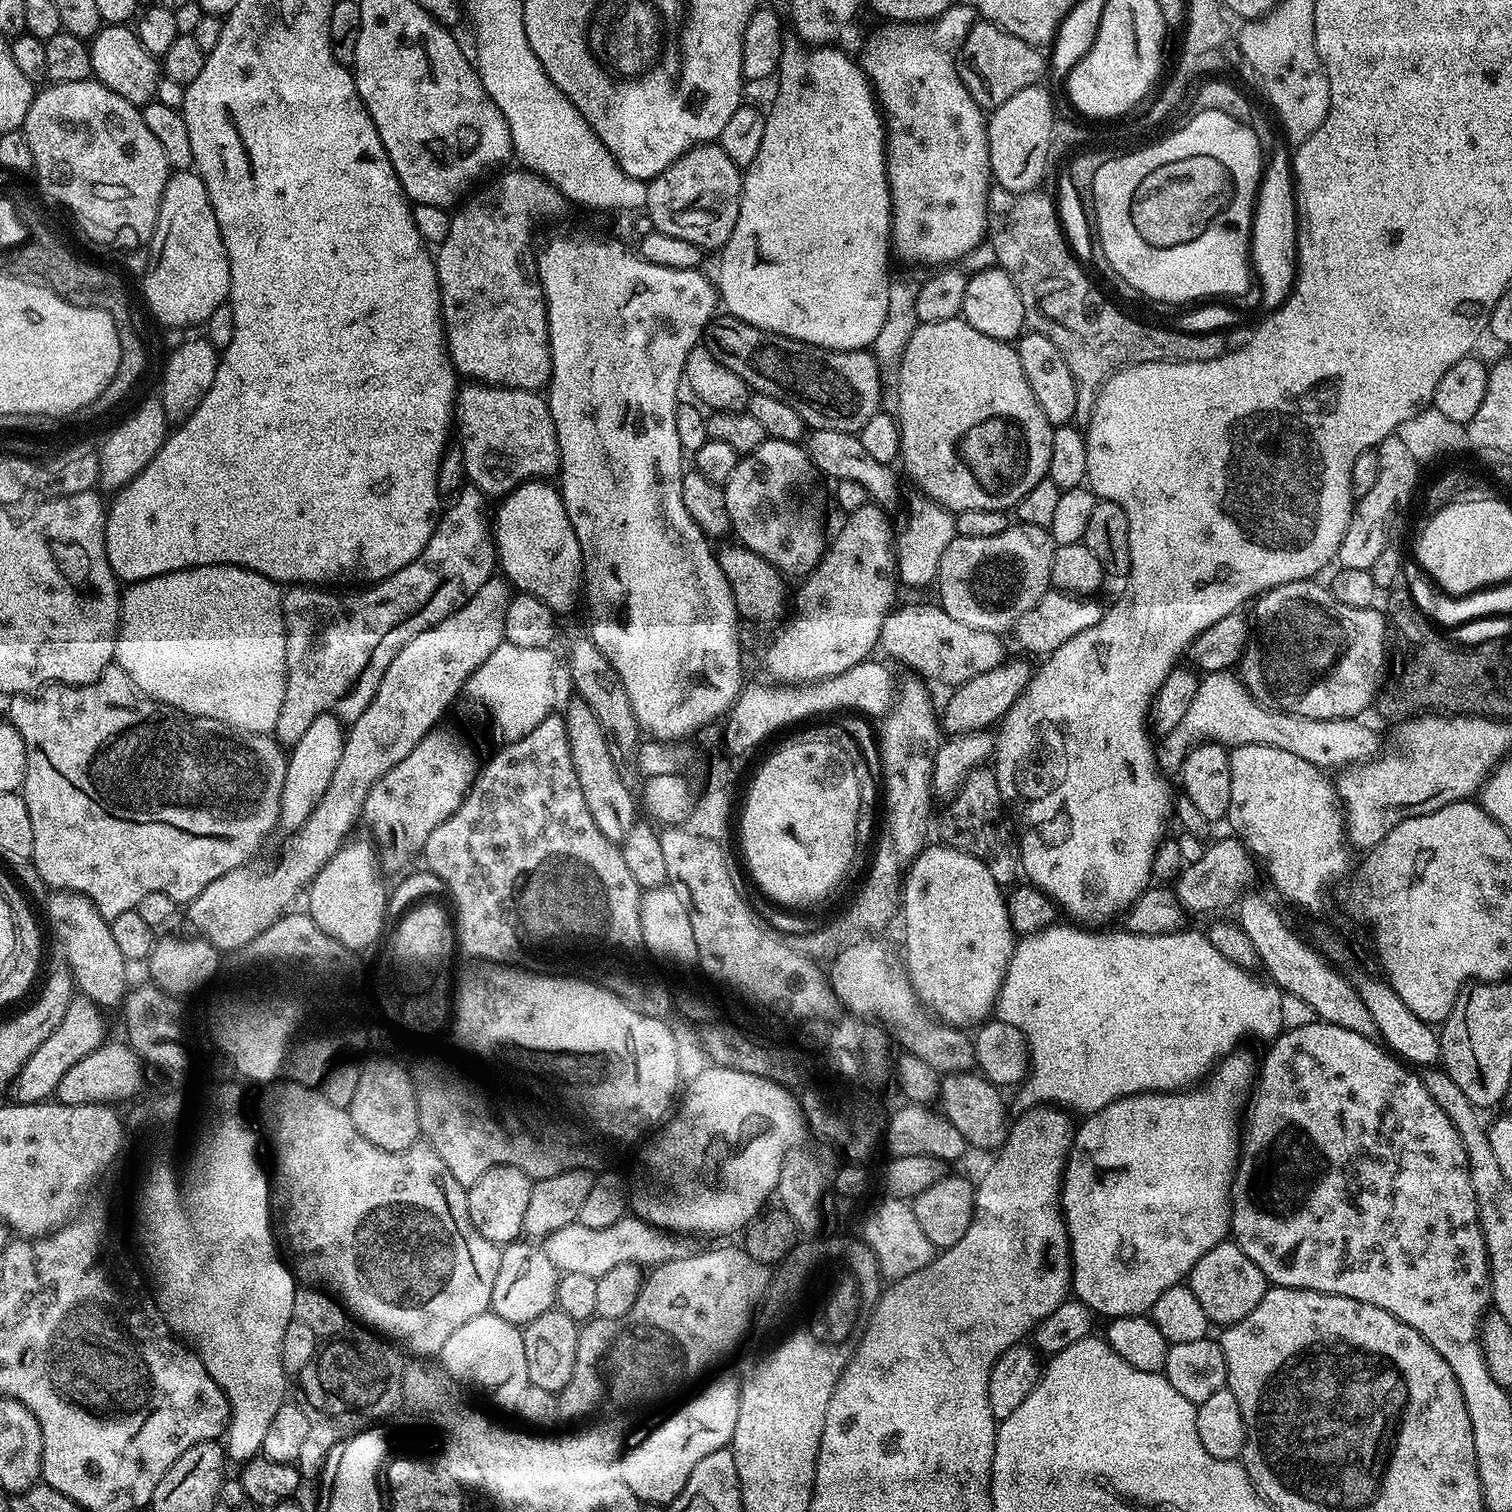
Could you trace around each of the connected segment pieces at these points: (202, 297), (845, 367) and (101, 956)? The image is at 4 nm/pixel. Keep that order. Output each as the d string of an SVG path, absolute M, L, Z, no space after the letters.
M176 170L169 175L164 193L162 194L162 202L158 210L158 218L156 219L156 232L150 241L151 264L148 272L142 277L144 283L144 300L148 303L148 308L161 320L164 328L180 327L192 330L195 324L200 326L207 325L210 314L214 314L214 310L218 310L218 306L222 306L228 300L228 291L230 290L230 262L228 261L228 251L222 242L222 234L218 230L218 218L214 218L214 210L210 206L210 194L206 194L206 186L202 182L202 178L196 175L192 170Z
M720 314L708 325L706 333L708 349L722 362L748 383L752 392L770 394L770 398L778 398L778 402L786 402L790 410L794 410L804 419L809 429L836 430L859 434L862 426L870 422L882 411L880 395L884 392L884 384L880 381L882 367L871 351L859 348L849 352L836 352L832 348L819 348L817 344L807 344L795 340L792 336L769 334L756 327L755 324L742 322L737 316Z
M56 890L48 900L48 920L56 927L56 936L64 947L63 959L68 961L68 969L76 983L79 995L91 1002L96 1008L106 1010L123 1005L129 991L129 961L122 958L118 945L110 935L110 923L84 896L76 892Z

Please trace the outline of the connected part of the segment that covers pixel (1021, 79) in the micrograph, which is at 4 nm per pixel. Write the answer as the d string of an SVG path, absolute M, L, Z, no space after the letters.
M978 20L972 25L967 38L960 46L958 67L963 84L976 104L981 109L991 110L1020 90L1037 85L1043 74L1045 77L1048 62L1041 49L1022 42L1020 38L1014 37L996 24Z

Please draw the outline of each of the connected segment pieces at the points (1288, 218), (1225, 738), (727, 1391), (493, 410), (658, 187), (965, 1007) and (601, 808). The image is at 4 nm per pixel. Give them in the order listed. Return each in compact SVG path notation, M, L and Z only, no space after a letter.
M1282 146L1276 147L1273 154L1270 154L1264 173L1268 180L1264 183L1259 219L1255 227L1256 258L1260 264L1260 275L1264 276L1264 288L1268 288L1268 292L1264 292L1268 296L1268 304L1279 308L1295 284L1296 199L1290 152Z
M1235 671L1205 672L1200 676L1198 694L1194 694L1194 702L1190 702L1190 710L1186 710L1182 722L1178 722L1178 726L1155 745L1156 767L1165 778L1179 777L1189 748L1201 740L1222 744L1229 749L1247 744L1278 746L1278 750L1306 758L1306 762L1315 768L1344 770L1357 762L1371 761L1381 751L1375 734L1362 721L1360 718L1308 720L1305 716L1292 716L1288 712L1273 712L1270 708L1263 708L1248 693Z
M733 1379L716 1380L713 1384L707 1384L705 1383L686 1403L677 1407L672 1415L667 1420L663 1420L638 1447L631 1448L625 1453L622 1461L623 1487L629 1488L645 1505L671 1505L672 1501L682 1494L682 1490L690 1476L694 1474L694 1468L698 1466L698 1462L702 1462L702 1458L731 1445L734 1438L734 1426L738 1426L739 1383Z
M470 380L457 389L453 417L462 450L465 479L485 497L502 498L527 479L545 479L559 471L560 451L553 416L550 414L547 399L537 391L504 388Z
M709 142L707 144L699 144L697 148L692 148L686 154L682 154L676 161L669 166L662 174L658 174L648 184L648 203L646 205L646 213L652 219L651 227L662 234L674 234L674 238L686 238L686 242L694 242L694 246L698 246L702 250L719 250L724 247L724 243L730 238L730 234L734 234L734 222L738 222L738 210L740 209L740 190L742 187L742 172L736 167L734 162L730 162L730 158L726 158L726 150L722 150L719 143Z
M943 846L944 848L925 847L919 856L911 861L912 869L907 869L902 880L902 913L904 912L904 932L908 937L904 940L904 948L908 951L906 955L906 967L908 976L912 979L915 990L920 995L920 999L929 1005L936 1015L942 1017L948 1024L957 1026L969 1026L968 1024L979 1025L987 1021L993 1015L996 999L1000 993L1002 982L1006 978L1008 963L1014 951L1014 933L1012 930L1012 919L1008 917L1008 906L1005 893L1001 885L994 882L990 874L987 863L981 857L972 856L968 852L963 852L961 848Z
M573 698L569 702L566 719L574 768L582 786L582 794L586 797L586 806L590 806L590 818L594 818L594 826L598 826L598 830L602 830L606 838L614 842L623 842L638 823L638 816L636 800L632 797L623 774L620 773L621 765L612 752L612 744L609 743L601 722L595 717L594 710L584 700Z

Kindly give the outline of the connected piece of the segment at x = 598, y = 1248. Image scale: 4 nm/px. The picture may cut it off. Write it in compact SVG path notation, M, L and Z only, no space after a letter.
M628 1214L624 1219L614 1222L614 1226L606 1226L602 1230L593 1230L592 1227L582 1226L578 1222L562 1226L562 1230L556 1230L554 1234L543 1237L542 1247L550 1262L554 1262L560 1272L597 1277L606 1274L606 1270L614 1270L614 1266L622 1266L624 1262L655 1266L693 1255L694 1247L692 1248L688 1240L691 1239L687 1235L666 1232Z

